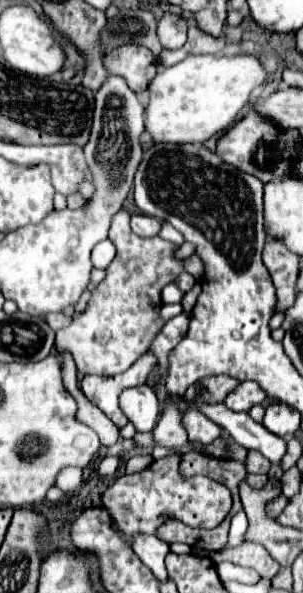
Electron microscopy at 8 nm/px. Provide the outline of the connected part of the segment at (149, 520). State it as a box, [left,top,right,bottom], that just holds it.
[103,453,231,539]

